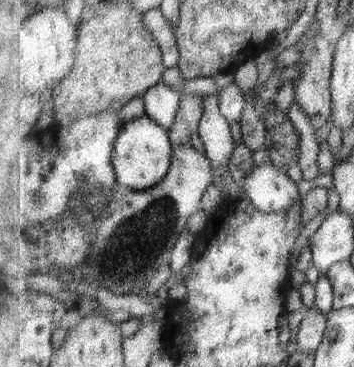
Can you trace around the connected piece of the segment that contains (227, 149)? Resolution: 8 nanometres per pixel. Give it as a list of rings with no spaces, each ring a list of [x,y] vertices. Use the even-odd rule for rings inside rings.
[[[219,92],[208,94],[203,101],[204,115],[202,116],[198,135],[203,142],[206,156],[212,163],[226,167],[236,147],[230,122],[224,117],[219,106]]]

